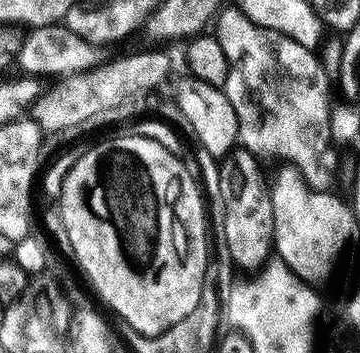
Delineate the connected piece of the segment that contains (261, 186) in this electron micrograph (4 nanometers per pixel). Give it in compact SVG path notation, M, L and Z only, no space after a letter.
M235 147L221 157L220 164L222 169L218 172L218 192L222 195L222 232L226 235L226 248L240 267L257 269L267 259L274 235L274 215L268 180L262 177L262 168L258 165L261 164L259 157L253 156L247 148Z

